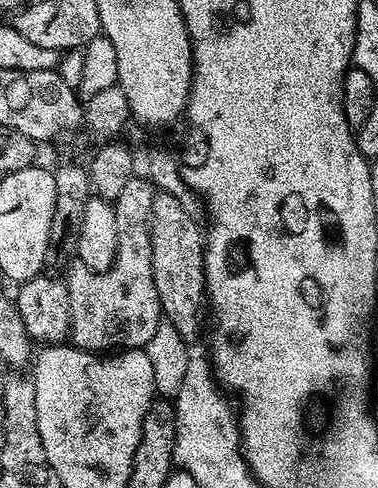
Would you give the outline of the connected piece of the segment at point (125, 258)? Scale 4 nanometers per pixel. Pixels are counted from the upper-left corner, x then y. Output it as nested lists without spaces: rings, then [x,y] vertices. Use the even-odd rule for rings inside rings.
[[[134,174],[131,182],[126,182],[123,185],[123,190],[119,194],[117,200],[112,201],[113,209],[115,210],[115,218],[118,222],[123,222],[120,225],[121,233],[119,234],[119,246],[115,254],[115,260],[112,268],[105,272],[90,272],[82,266],[80,262],[74,263],[74,268],[67,275],[67,283],[69,285],[69,340],[74,348],[81,348],[85,352],[95,352],[98,354],[108,353],[110,350],[124,350],[126,348],[144,348],[147,342],[151,342],[151,334],[155,334],[155,330],[163,322],[163,313],[161,311],[161,303],[159,302],[159,294],[155,290],[155,278],[151,274],[151,242],[149,241],[149,228],[146,225],[141,225],[141,220],[148,221],[153,215],[153,198],[155,195],[155,187],[148,178],[141,174]]]

